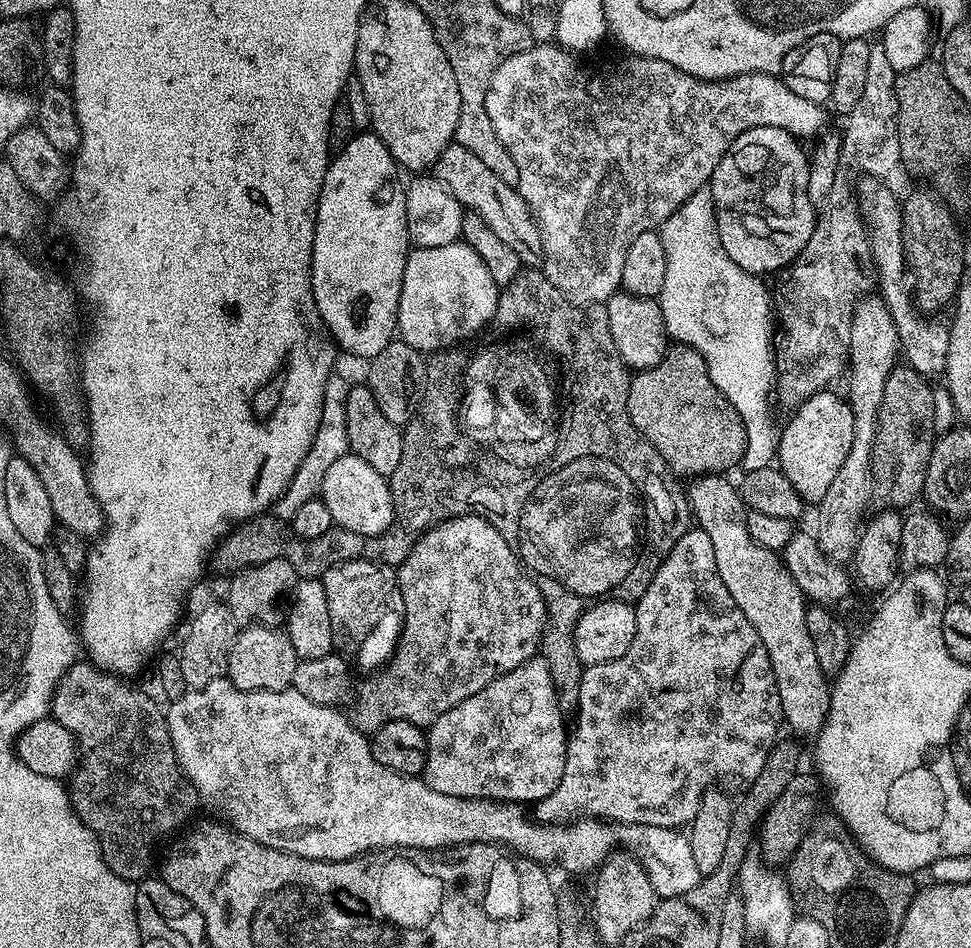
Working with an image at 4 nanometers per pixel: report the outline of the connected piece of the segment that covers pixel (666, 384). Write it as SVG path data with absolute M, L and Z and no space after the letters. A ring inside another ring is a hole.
M673 343L658 366L637 371L629 379L629 416L673 477L728 474L743 461L746 426L708 377L702 356L685 344Z

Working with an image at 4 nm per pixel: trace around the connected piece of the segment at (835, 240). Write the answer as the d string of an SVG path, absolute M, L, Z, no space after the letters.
M836 204L833 208L825 207L819 213L814 234L810 242L796 255L787 273L788 281L784 284L784 293L780 296L778 316L784 319L784 341L779 341L776 361L775 391L791 406L798 406L803 400L809 400L815 392L823 392L831 380L841 379L848 362L848 343L850 342L850 322L856 312L864 288L864 271L870 268L868 237L860 214L855 207L847 208Z

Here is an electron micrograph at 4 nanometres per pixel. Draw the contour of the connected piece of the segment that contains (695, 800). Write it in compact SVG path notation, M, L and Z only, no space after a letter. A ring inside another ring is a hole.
M698 526L689 527L686 534L682 534L678 538L678 542L674 542L674 550L670 550L670 554L666 554L666 558L660 566L658 566L654 574L653 581L646 588L646 592L642 594L640 600L635 601L636 610L636 633L634 634L634 642L630 642L630 650L626 650L626 654L622 654L622 658L618 658L614 662L606 662L605 664L587 665L582 674L582 686L578 694L578 706L575 710L574 719L576 719L576 729L571 729L568 738L568 757L566 758L566 766L562 774L562 782L558 782L558 786L550 793L545 800L539 801L538 808L545 812L545 817L560 818L563 812L572 812L577 808L577 813L585 814L590 818L599 818L605 822L615 822L618 824L645 824L646 826L662 826L663 828L683 829L685 826L691 825L694 814L698 814L698 806L700 800L706 794L706 790L713 786L719 785L721 789L733 790L739 788L745 790L750 787L758 774L762 771L762 766L766 763L767 755L770 754L772 745L778 739L776 731L782 728L782 713L780 711L780 699L778 698L778 690L776 683L772 677L772 667L770 666L770 658L766 654L766 646L762 646L762 638L758 634L758 630L754 630L754 626L750 626L750 622L733 604L730 598L730 590L726 590L726 586L722 586L722 578L718 578L718 566L714 566L714 546L710 542L709 536Z

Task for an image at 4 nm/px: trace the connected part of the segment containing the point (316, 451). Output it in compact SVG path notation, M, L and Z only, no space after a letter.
M333 372L328 376L322 398L322 418L318 422L318 434L314 434L310 454L306 454L306 458L302 458L302 466L298 466L298 474L294 474L288 489L276 499L274 516L277 521L292 521L297 504L301 504L304 500L317 499L322 486L322 478L326 478L326 470L330 470L330 465L338 462L338 458L349 455L350 449L346 438L346 394L349 387L350 380L340 375L339 372Z

